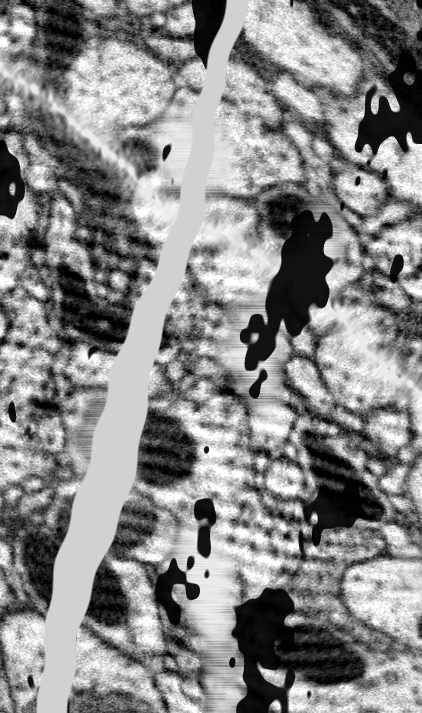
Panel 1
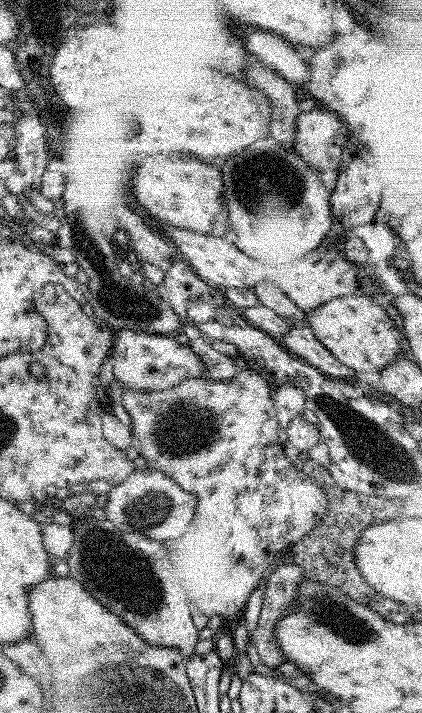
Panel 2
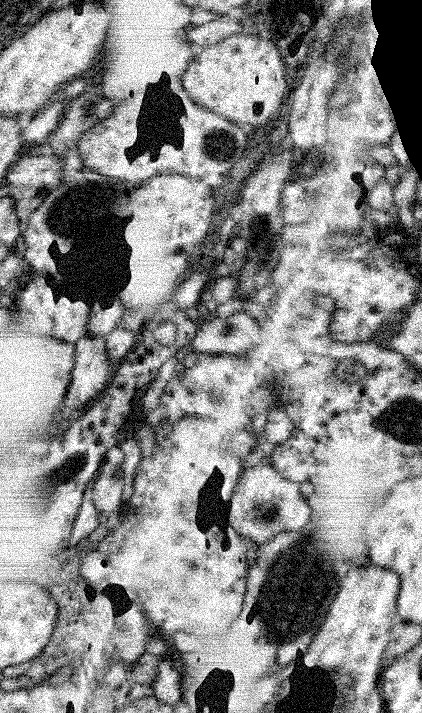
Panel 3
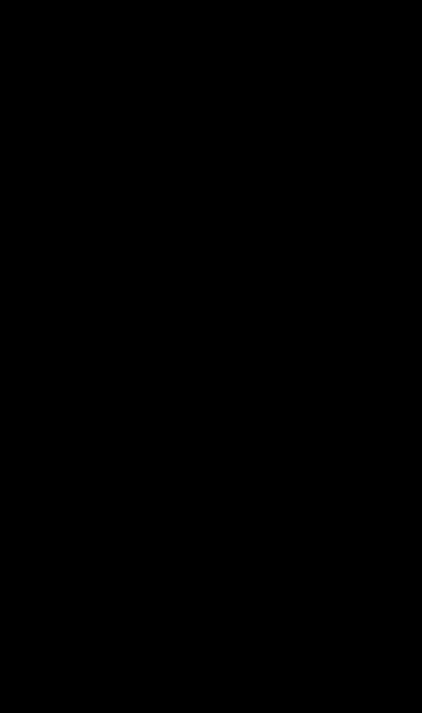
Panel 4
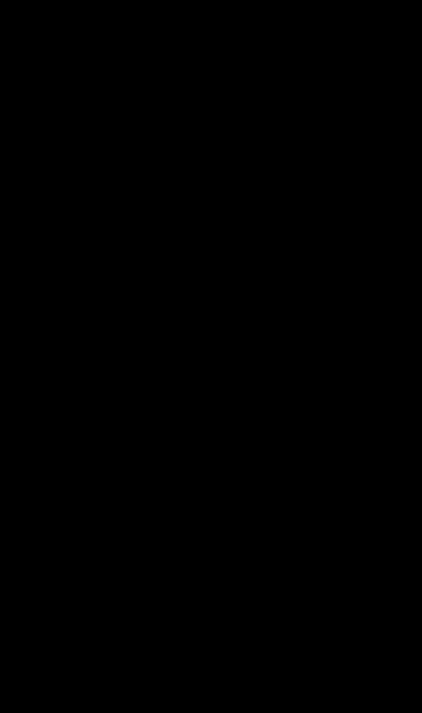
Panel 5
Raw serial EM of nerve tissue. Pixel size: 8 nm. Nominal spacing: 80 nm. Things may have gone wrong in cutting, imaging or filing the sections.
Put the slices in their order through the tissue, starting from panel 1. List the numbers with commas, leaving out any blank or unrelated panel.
1, 2, 3

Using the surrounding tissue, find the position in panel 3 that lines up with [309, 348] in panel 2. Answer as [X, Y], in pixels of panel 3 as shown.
[70, 398]

